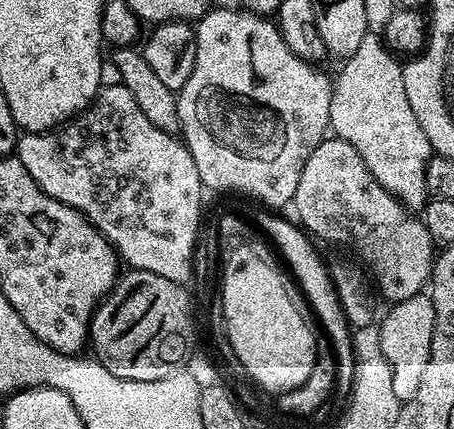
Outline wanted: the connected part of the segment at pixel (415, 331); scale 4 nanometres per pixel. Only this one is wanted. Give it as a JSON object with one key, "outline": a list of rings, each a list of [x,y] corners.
{"outline":[[[423,291],[403,301],[393,302],[389,308],[386,318],[382,317],[378,325],[378,342],[384,351],[384,359],[388,359],[388,367],[392,367],[392,387],[401,403],[416,395],[424,367],[428,367],[432,331],[436,327],[436,307],[429,292]]]}

